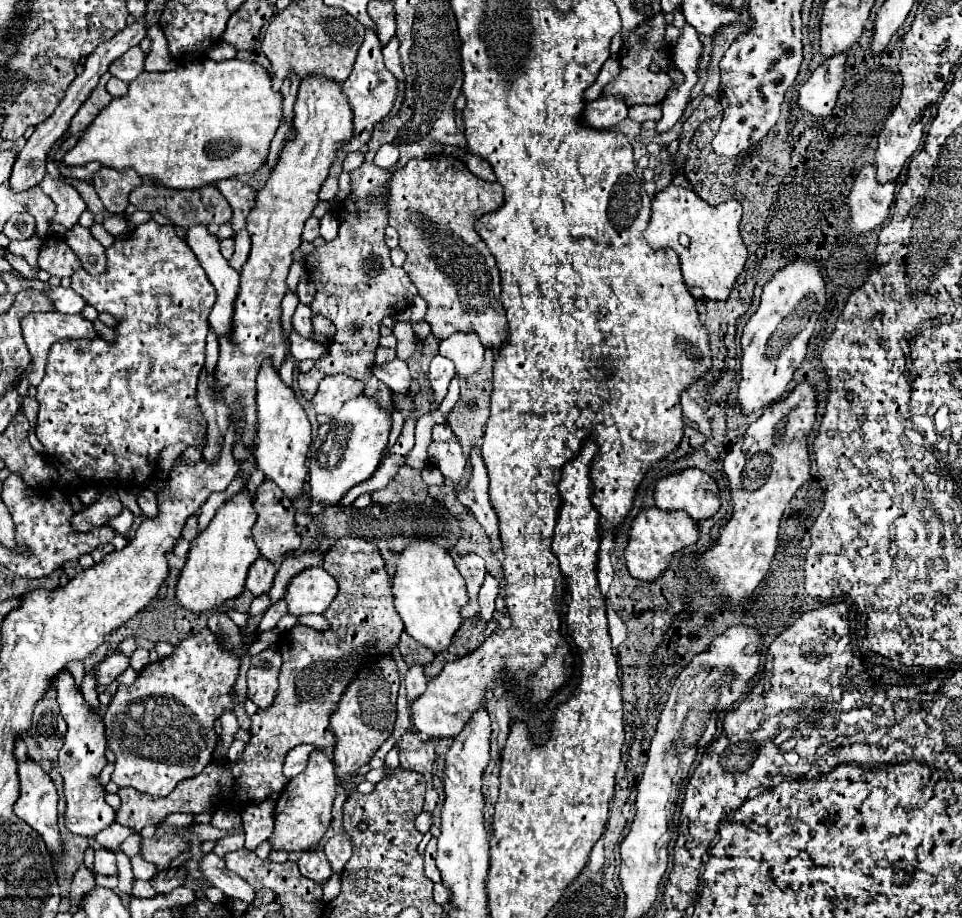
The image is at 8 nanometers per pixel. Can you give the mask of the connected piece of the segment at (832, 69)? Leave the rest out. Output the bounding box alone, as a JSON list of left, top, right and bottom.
[799,53,847,119]

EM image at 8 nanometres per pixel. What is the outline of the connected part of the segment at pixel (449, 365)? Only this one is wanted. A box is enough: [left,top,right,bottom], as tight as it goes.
[429,355,455,407]

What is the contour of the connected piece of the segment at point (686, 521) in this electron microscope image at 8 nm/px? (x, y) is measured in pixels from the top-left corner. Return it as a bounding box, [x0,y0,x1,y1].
[625,507,699,581]

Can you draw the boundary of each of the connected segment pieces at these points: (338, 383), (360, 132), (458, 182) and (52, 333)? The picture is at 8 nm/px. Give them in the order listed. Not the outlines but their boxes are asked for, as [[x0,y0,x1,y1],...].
[[313,375,363,415],[343,29,397,151],[387,155,509,349],[21,311,97,387]]

